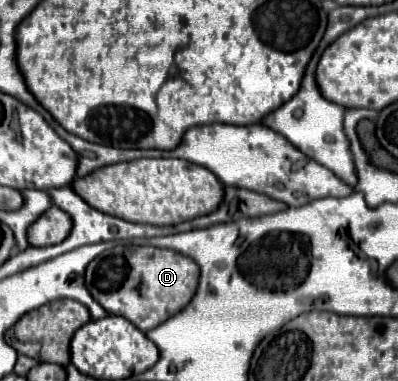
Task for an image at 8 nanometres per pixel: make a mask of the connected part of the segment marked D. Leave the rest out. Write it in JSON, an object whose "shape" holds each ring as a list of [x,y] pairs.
{"shape":[[[116,246],[102,252],[86,268],[86,288],[94,294],[108,314],[118,314],[142,332],[150,332],[176,312],[180,312],[196,294],[200,278],[198,264],[174,250],[152,246]]]}

